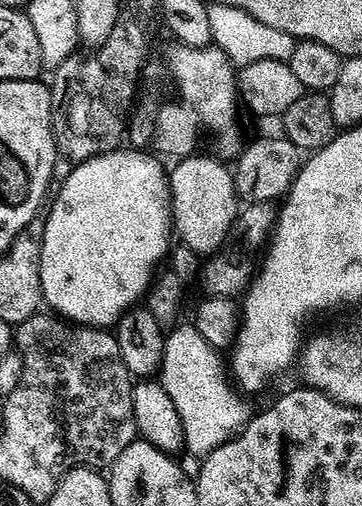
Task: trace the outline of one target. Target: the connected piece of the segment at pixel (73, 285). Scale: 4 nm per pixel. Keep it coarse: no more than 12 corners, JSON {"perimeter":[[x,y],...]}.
{"perimeter":[[161,159],[73,165],[45,213],[42,299],[117,325],[172,244]]}

